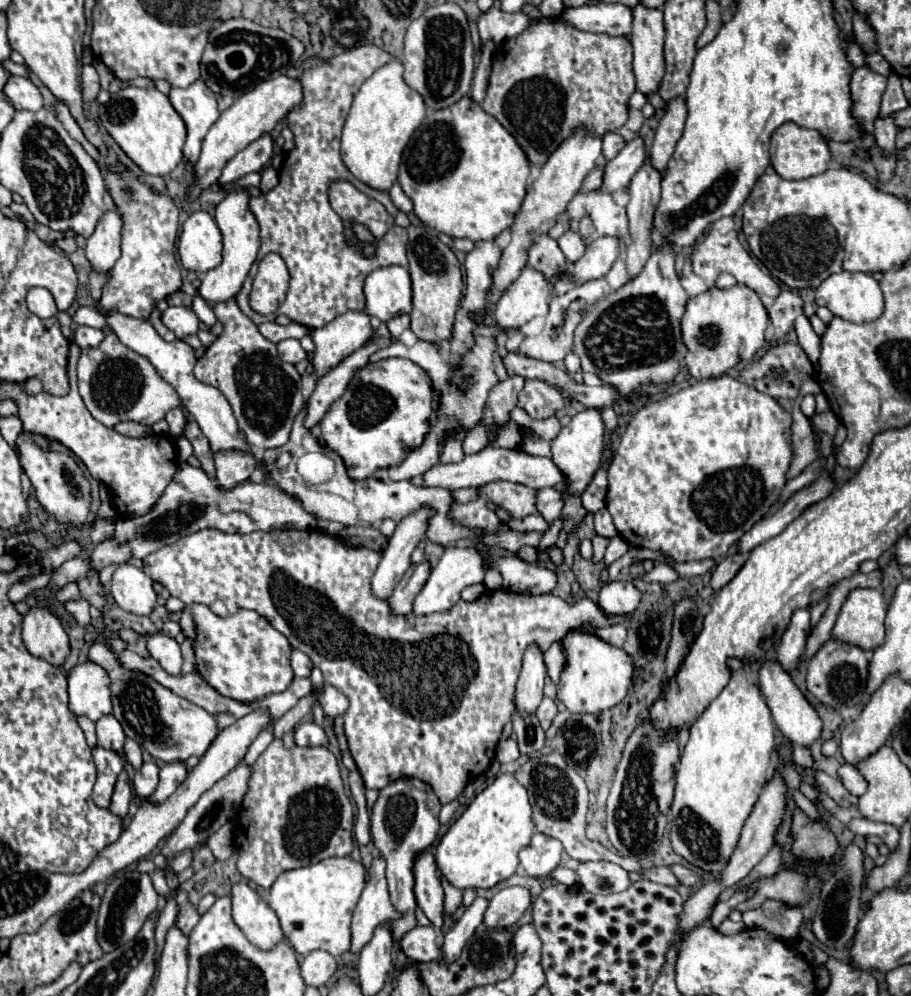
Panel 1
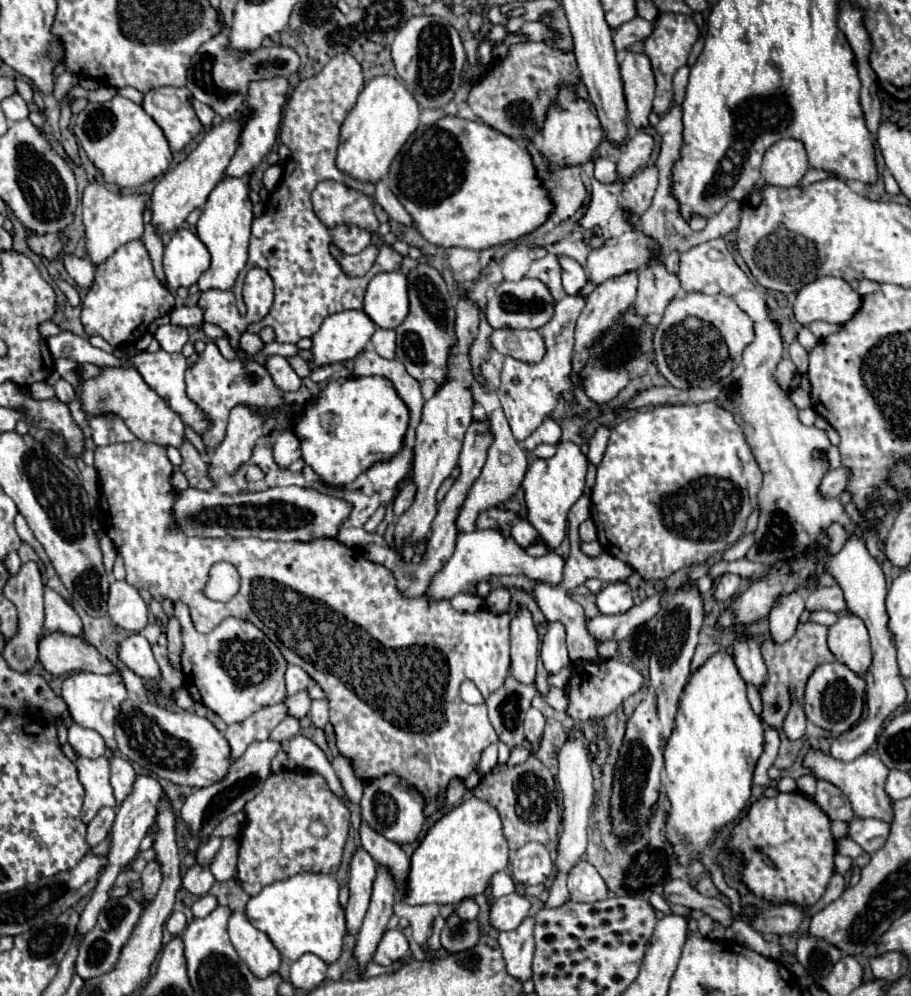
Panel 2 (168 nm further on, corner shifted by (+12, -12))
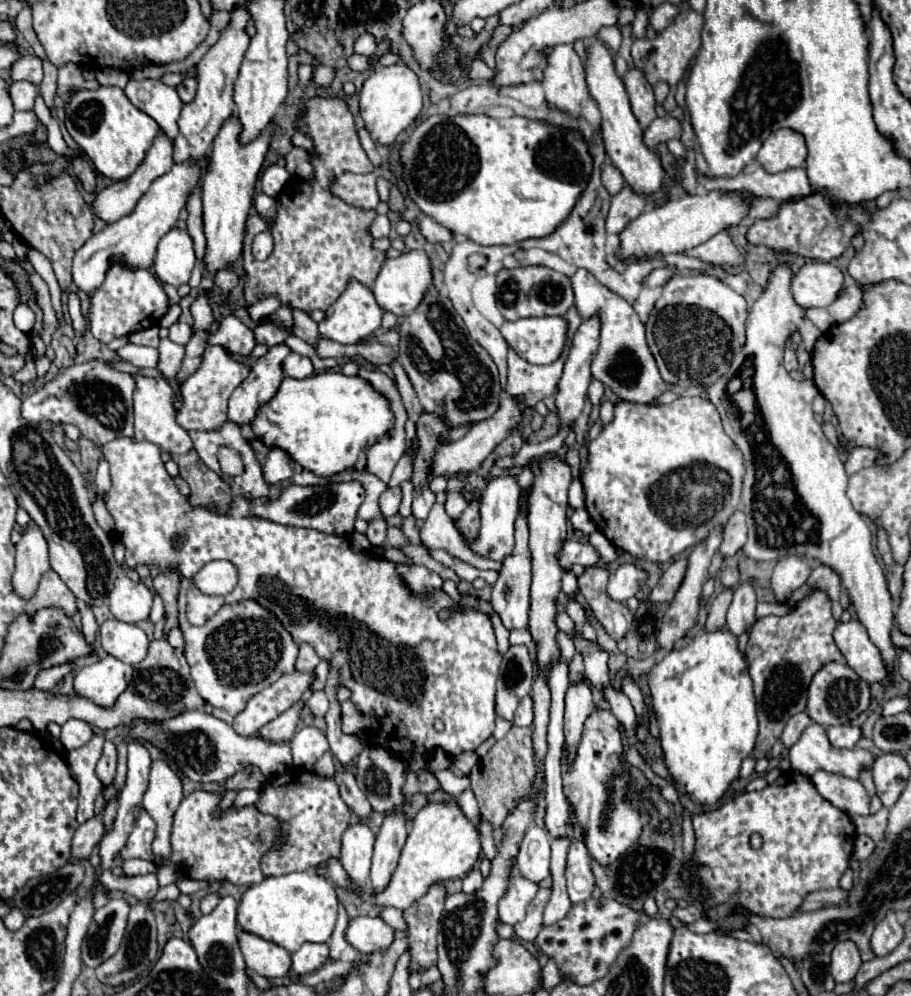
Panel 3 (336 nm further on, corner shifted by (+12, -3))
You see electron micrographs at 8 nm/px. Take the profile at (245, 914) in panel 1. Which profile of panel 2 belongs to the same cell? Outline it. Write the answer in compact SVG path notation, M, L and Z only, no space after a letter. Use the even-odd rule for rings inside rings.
M233 914L229 918L229 936L239 958L257 978L267 978L279 972L279 950L263 932L253 928L245 914Z

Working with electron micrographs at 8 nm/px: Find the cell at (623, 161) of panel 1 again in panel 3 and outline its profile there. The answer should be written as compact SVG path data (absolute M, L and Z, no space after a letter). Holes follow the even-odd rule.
M663 117L655 119L649 123L649 127L643 131L643 143L649 149L655 149L655 145L665 143L669 139L679 139L681 137L681 123L673 117Z

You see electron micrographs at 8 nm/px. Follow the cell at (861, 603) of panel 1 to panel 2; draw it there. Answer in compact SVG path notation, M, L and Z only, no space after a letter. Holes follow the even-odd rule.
M853 614L841 616L837 624L829 628L829 650L841 664L849 666L859 676L865 676L871 666L871 646L867 628Z

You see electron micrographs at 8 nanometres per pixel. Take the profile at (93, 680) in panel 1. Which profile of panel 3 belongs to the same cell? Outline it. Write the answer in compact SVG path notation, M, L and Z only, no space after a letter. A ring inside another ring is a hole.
M109 655L93 665L79 669L75 673L73 687L79 697L87 697L97 707L113 709L117 697L127 689L131 675L133 667Z

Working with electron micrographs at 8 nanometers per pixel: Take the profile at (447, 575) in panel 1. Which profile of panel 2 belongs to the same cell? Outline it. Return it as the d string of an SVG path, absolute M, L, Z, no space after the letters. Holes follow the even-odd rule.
M479 530L479 532L459 532L457 546L449 562L443 566L443 570L433 578L427 596L433 600L447 598L451 600L459 592L469 592L477 582L487 580L491 576L503 576L503 574L523 574L535 582L545 582L551 586L557 586L563 580L563 566L565 560L555 554L547 552L545 556L533 558L529 556L511 536L505 536L501 530Z

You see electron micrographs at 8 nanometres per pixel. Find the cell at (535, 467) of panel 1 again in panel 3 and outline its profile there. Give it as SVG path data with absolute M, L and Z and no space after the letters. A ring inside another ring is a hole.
M393 487L387 489L381 499L379 499L379 507L381 507L381 515L383 517L393 517L399 511L399 503L401 503L401 489Z

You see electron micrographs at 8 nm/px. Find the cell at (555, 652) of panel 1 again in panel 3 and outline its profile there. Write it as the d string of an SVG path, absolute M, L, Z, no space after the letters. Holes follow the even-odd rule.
M575 655L575 657L571 659L571 663L569 663L569 679L571 679L573 685L579 683L579 681L583 681L583 663L581 663L581 655Z

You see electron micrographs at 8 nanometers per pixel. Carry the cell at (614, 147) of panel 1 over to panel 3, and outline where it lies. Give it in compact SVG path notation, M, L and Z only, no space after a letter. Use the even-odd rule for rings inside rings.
M611 161L603 163L603 167L601 167L601 181L603 181L605 189L607 189L611 195L619 193L621 187L625 185L625 179L623 179L621 171L619 171Z

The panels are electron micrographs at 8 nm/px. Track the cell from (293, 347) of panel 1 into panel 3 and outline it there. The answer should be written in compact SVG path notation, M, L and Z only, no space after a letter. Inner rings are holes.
M289 353L283 361L283 373L293 379L305 379L313 373L313 363L309 357L303 357L299 353Z

